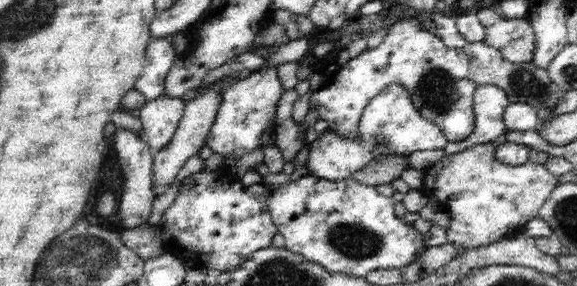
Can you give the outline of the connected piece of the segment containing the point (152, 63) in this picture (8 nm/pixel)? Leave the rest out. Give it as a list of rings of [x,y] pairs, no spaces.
[[[166,36],[151,38],[147,47],[146,62],[140,78],[135,80],[134,89],[141,92],[149,101],[164,95],[166,75],[181,55],[176,53],[176,49]]]

